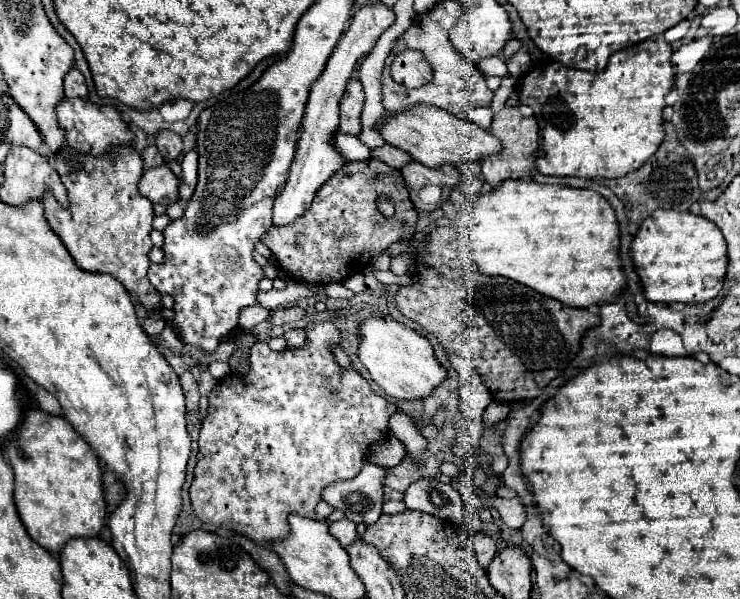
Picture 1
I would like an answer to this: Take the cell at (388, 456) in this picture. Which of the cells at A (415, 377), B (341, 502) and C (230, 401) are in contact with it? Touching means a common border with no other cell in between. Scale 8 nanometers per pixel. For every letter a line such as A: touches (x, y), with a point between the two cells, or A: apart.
A: apart
B: touches (379, 465)
C: touches (376, 444)

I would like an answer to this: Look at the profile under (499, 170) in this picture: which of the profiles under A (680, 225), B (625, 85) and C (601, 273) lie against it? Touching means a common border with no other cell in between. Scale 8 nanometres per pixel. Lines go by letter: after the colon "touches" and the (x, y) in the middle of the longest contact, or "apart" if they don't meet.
A: apart
B: touches (538, 127)
C: touches (511, 178)

